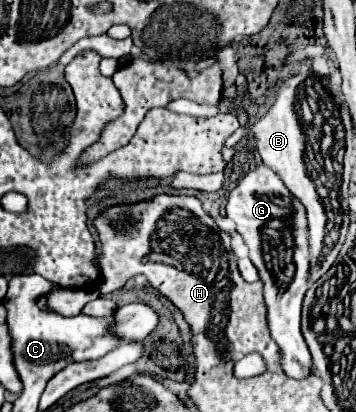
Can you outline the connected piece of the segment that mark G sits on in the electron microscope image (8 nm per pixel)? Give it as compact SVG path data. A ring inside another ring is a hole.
M260 164L252 172L248 172L240 184L230 192L226 204L228 218L236 224L236 232L244 238L250 260L260 272L260 280L264 282L264 300L268 306L268 324L274 342L282 354L282 368L292 378L306 378L312 370L312 356L306 346L306 340L300 332L300 308L308 282L308 222L306 208L296 200L284 182L278 178L274 170ZM296 252L304 252L304 258L290 258Z

